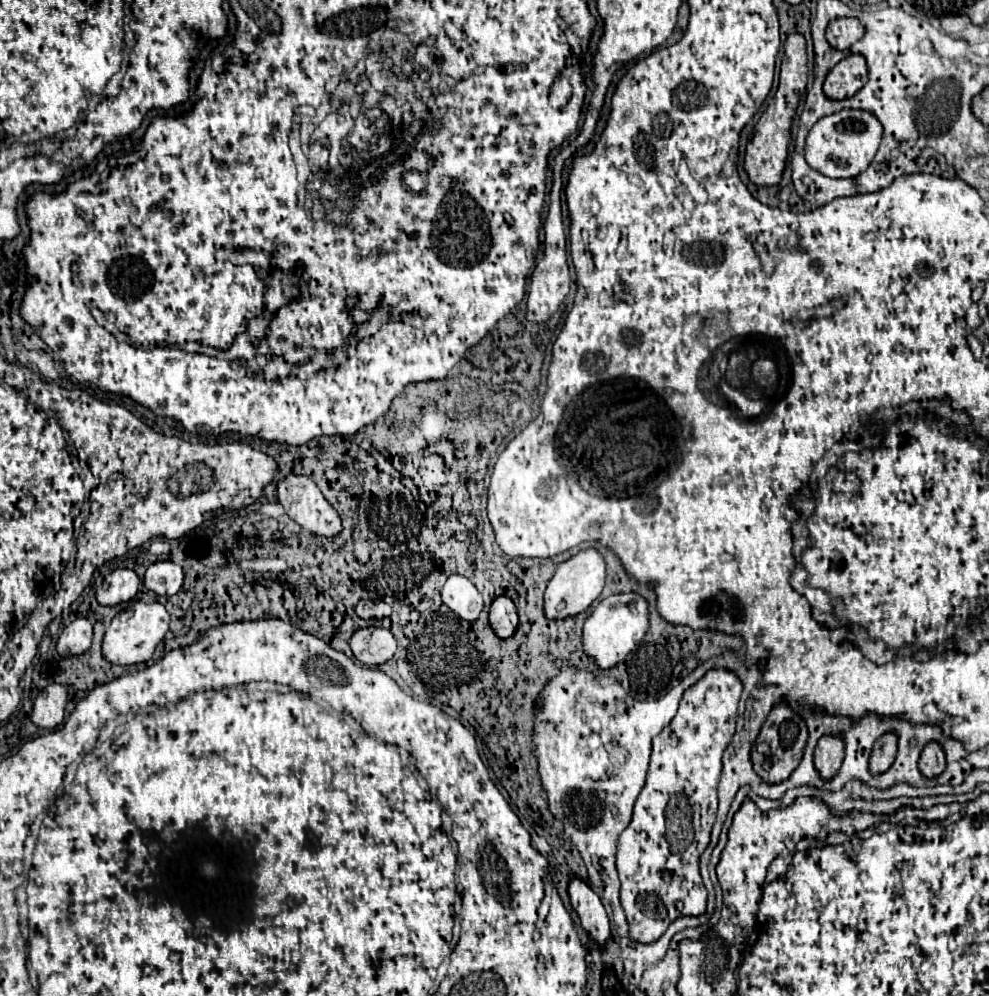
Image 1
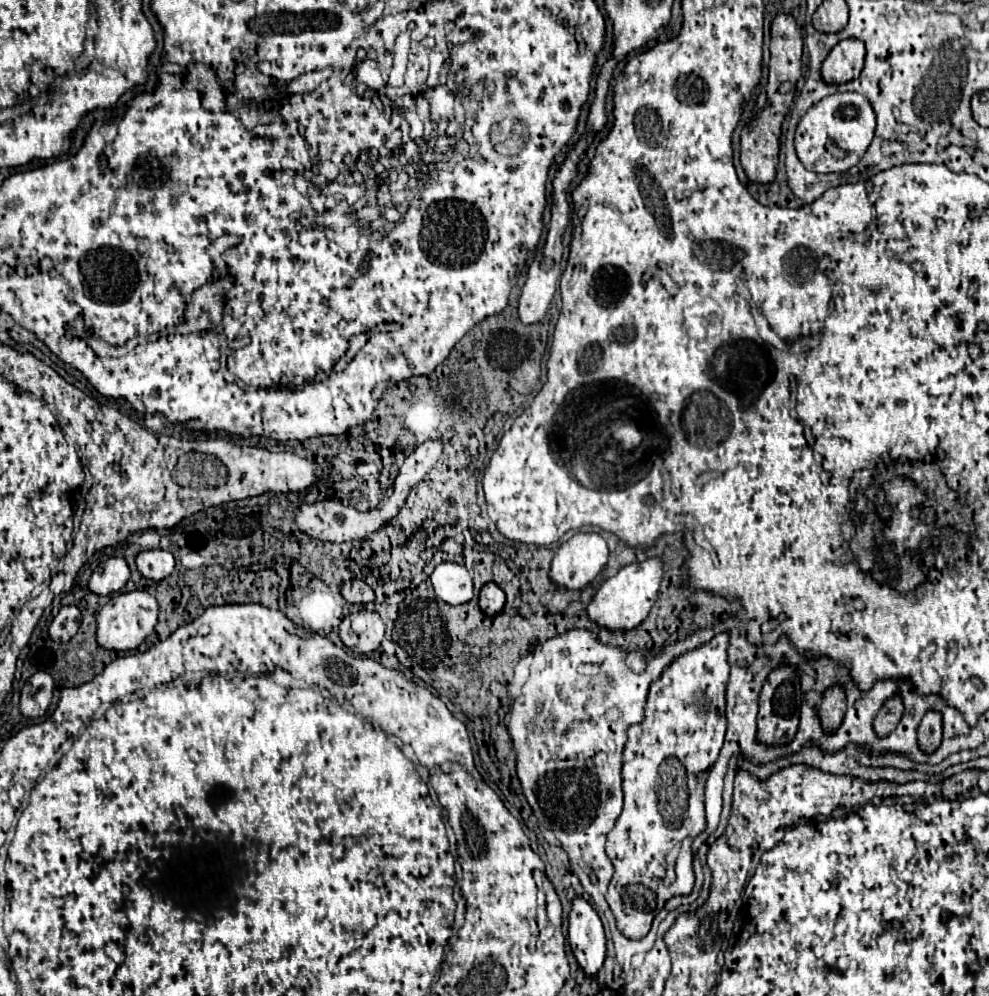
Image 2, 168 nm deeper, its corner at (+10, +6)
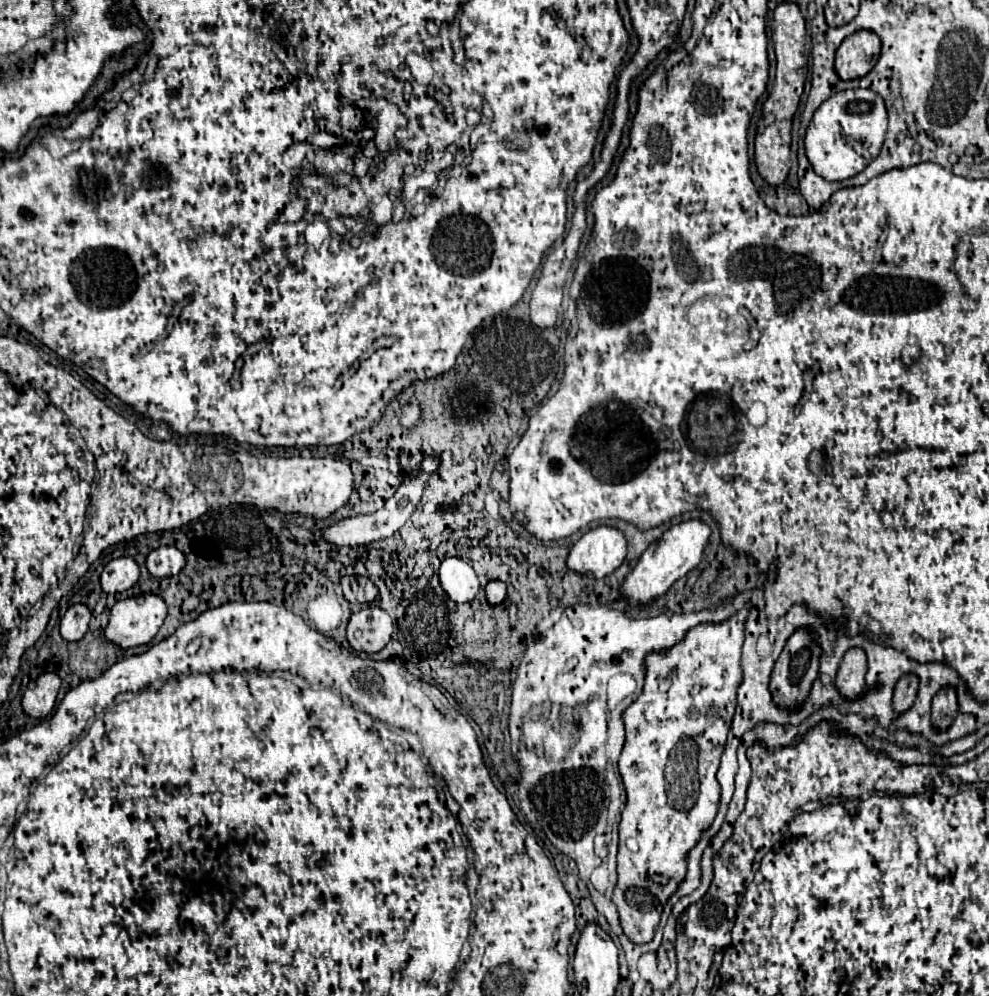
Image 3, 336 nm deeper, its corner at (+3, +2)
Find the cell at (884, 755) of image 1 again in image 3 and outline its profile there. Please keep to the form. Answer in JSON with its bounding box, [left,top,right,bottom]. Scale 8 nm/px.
[893,676,919,714]

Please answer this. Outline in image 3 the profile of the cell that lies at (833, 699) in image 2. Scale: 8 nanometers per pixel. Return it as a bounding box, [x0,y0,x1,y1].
[835,648,867,700]

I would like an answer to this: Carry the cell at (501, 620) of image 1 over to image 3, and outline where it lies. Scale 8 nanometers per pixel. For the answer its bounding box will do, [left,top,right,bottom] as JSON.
[485,580,507,606]

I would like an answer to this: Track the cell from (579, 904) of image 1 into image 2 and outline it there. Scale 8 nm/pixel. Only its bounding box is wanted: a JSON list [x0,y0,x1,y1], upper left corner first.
[568,898,606,978]

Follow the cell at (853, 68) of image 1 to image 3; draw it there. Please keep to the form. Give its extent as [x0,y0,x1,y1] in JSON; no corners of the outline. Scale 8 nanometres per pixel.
[835,30,881,80]

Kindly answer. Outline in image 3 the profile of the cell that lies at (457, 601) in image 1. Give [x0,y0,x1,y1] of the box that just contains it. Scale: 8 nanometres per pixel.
[439,558,479,604]

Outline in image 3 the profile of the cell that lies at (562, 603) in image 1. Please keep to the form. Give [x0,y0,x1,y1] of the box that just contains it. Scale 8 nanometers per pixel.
[567,526,625,578]

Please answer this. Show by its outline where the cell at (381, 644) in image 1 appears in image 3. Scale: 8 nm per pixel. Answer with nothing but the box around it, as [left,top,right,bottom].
[347,606,393,654]

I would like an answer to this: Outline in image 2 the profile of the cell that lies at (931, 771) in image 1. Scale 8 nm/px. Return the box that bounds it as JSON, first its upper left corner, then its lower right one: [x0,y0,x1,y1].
[918,710,942,752]

